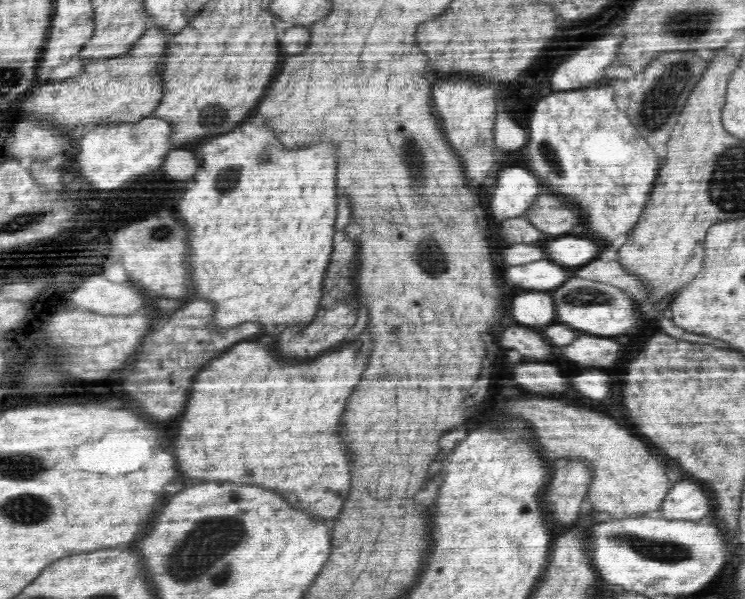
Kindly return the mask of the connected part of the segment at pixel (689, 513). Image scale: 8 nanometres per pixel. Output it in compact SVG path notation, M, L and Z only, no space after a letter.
M685 478L673 484L657 512L662 513L662 517L667 519L692 519L695 521L711 516L712 508L714 508L714 504L712 504L708 492L702 490L702 486L696 480Z

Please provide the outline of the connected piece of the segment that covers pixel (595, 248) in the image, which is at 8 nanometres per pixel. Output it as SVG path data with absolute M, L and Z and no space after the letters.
M562 236L556 238L546 246L546 260L550 260L560 266L585 265L586 262L594 261L598 254L604 250L602 244L598 244L592 238L586 236Z

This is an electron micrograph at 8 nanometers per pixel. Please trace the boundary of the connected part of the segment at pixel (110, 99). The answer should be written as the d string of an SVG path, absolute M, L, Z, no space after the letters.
M149 26L126 54L88 62L77 76L40 84L22 104L22 110L38 115L43 122L52 121L62 129L76 130L77 134L102 122L142 120L162 100L160 60L173 35L158 26Z

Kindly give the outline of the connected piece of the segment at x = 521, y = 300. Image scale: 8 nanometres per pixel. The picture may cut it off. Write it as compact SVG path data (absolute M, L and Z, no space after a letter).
M522 292L512 300L512 318L526 326L552 325L556 318L556 308L550 292Z

